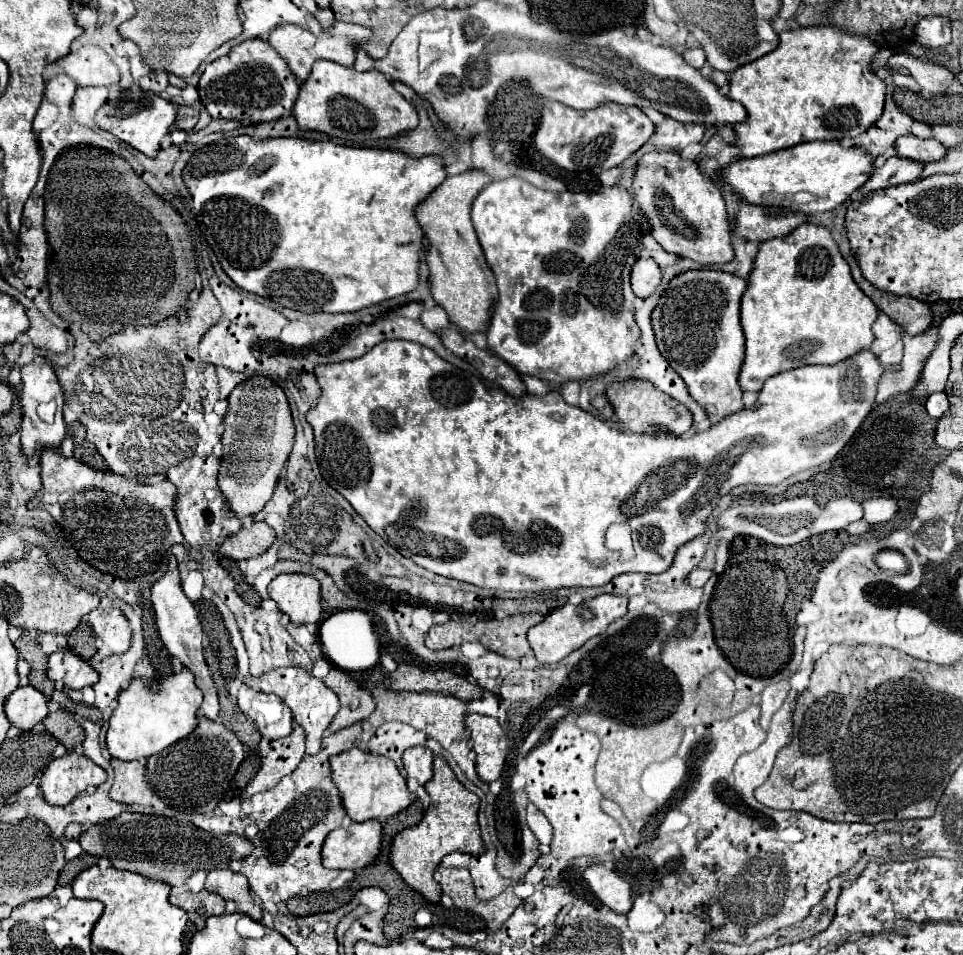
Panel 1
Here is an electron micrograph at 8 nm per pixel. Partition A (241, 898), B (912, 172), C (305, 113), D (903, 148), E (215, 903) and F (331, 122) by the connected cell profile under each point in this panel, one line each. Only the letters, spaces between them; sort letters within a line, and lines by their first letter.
A
B
C F
D
E

